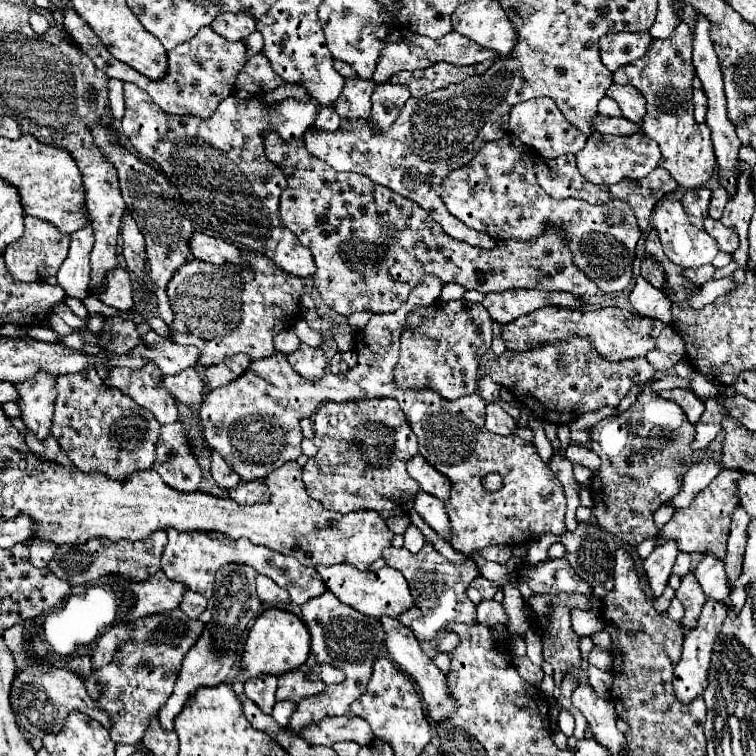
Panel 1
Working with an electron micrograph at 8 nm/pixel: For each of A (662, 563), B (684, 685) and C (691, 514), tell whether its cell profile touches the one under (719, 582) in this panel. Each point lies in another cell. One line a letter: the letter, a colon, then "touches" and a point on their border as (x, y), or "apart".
A: apart
B: touches (714, 600)
C: touches (714, 556)

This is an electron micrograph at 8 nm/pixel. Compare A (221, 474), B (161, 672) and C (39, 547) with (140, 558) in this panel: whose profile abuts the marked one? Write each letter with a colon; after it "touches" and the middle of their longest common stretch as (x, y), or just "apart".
A: apart
B: apart
C: touches (53, 556)

